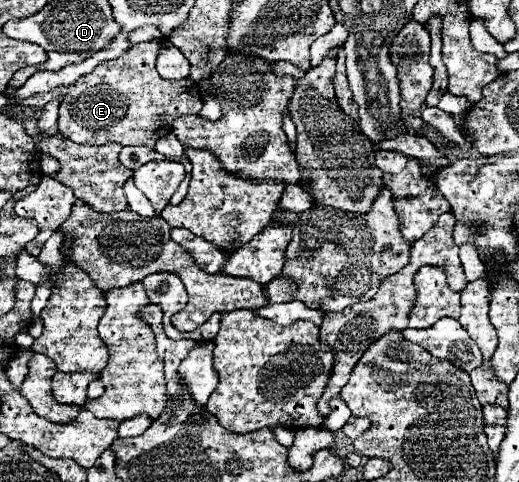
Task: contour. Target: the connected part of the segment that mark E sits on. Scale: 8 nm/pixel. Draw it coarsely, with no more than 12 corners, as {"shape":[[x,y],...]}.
{"shape":[[135,43],[69,85],[59,133],[153,149],[199,85],[157,75]]}

